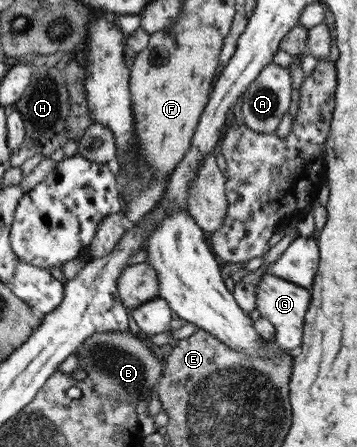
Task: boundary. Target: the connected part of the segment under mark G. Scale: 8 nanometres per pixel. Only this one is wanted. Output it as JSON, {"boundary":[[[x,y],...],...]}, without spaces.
{"boundary":[[[266,272],[255,288],[255,308],[259,316],[266,318],[274,327],[273,341],[286,351],[300,346],[304,315],[309,305],[310,295],[307,289],[282,280]]]}

